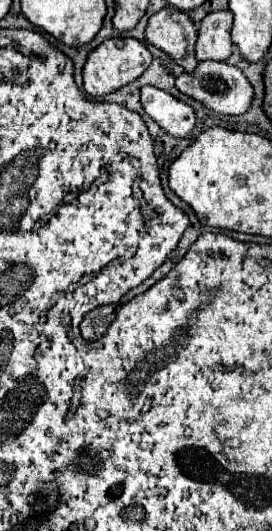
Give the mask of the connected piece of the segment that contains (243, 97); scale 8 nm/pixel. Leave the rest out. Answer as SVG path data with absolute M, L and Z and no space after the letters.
M212 60L198 62L194 72L182 72L176 78L176 88L182 94L192 96L194 100L202 102L206 108L210 108L218 114L244 114L254 96L254 88L246 80L242 70L238 70L236 66L230 66L228 62L212 62Z

